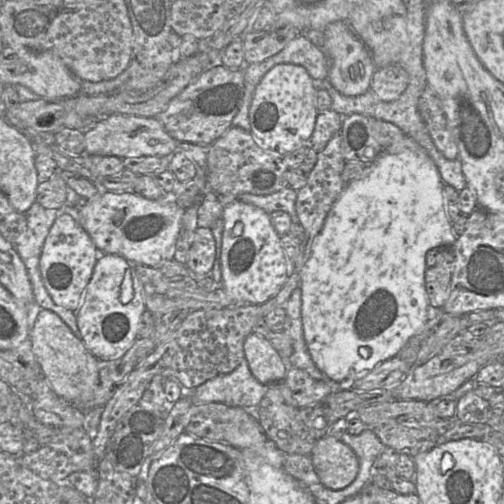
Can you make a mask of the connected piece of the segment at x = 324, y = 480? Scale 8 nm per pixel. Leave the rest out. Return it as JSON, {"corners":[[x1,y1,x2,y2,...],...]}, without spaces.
{"corners":[[330,434,318,440,311,458,319,480,326,488,344,489,358,475,359,460,354,451]]}

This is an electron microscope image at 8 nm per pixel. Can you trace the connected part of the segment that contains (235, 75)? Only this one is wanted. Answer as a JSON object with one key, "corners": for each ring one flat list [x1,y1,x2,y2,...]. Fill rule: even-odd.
{"corners":[[215,66,203,71,156,117,177,141,210,146,232,125,232,120,241,104,243,92,243,69]]}

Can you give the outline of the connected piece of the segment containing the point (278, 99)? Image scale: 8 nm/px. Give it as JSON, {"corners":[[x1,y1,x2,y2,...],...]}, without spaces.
{"corners":[[277,64,260,80,249,108,250,133,263,150,284,156,310,143,317,115,315,80,301,65]]}

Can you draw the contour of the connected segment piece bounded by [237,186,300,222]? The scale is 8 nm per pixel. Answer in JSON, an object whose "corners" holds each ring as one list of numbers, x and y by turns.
{"corners":[[290,186,269,195,255,195,250,193,242,193,237,200,252,204,263,209,268,214,276,211,287,212,292,222,300,222,295,210,297,191]]}

